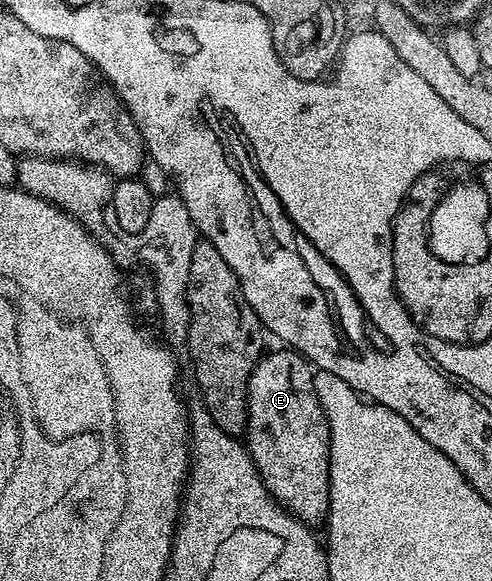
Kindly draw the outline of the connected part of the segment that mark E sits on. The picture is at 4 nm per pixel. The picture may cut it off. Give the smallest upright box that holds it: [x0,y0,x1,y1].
[243,347,329,522]

